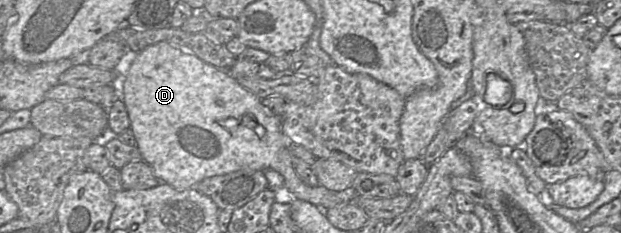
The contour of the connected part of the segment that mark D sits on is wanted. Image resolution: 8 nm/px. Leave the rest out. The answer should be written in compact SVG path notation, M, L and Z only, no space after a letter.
M161 41L154 45L150 45L140 52L138 52L136 58L132 62L122 84L122 100L124 101L127 112L130 119L130 128L136 138L136 146L138 147L143 161L150 165L155 177L162 183L167 183L177 190L186 190L194 187L201 180L227 173L235 172L241 169L261 170L266 168L272 168L279 172L285 179L284 196L290 199L298 199L308 203L311 203L323 211L327 209L349 203L354 201L354 190L344 191L331 191L324 186L318 185L316 187L310 187L306 185L297 175L293 163L291 160L291 154L287 149L288 139L282 131L282 117L273 114L266 106L263 105L261 99L252 92L245 89L239 84L236 78L229 75L226 71L223 71L211 64L208 64L198 58L191 50L183 50L178 45L172 45L168 42Z

